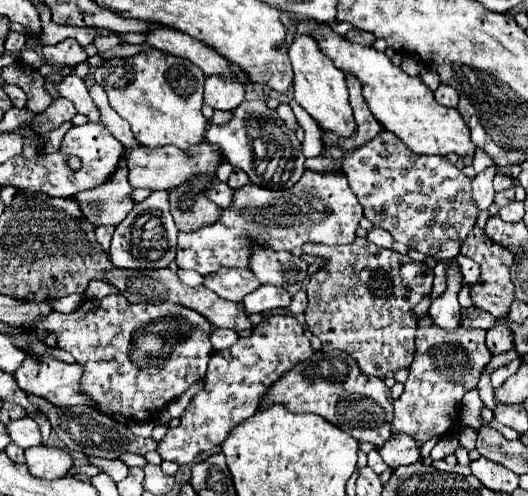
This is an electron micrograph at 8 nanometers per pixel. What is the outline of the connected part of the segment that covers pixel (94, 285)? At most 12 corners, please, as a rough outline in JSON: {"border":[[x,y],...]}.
{"border":[[90,282],[86,298],[100,300],[118,294],[108,282]]}

